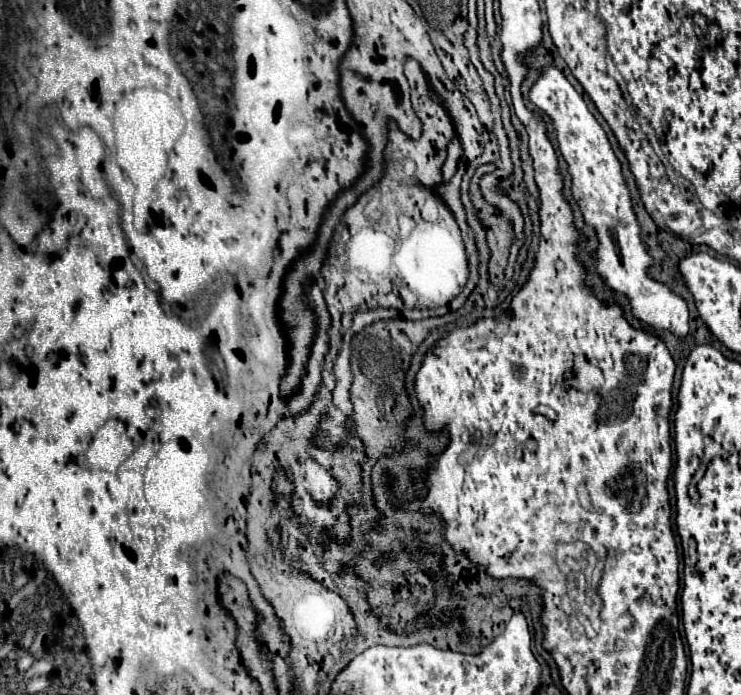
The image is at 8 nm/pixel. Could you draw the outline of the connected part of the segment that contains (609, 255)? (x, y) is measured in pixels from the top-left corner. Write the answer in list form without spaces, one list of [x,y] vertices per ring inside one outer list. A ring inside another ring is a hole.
[[[555,65],[539,67],[539,75],[529,89],[529,101],[553,123],[559,153],[571,175],[571,195],[579,205],[583,221],[597,233],[599,243],[593,251],[593,263],[605,289],[629,297],[631,313],[643,325],[651,327],[653,331],[671,331],[675,337],[685,337],[689,331],[687,303],[671,293],[667,285],[647,277],[651,257],[647,247],[641,243],[629,189],[621,175],[621,163],[615,157],[603,127],[595,121],[583,97]]]

